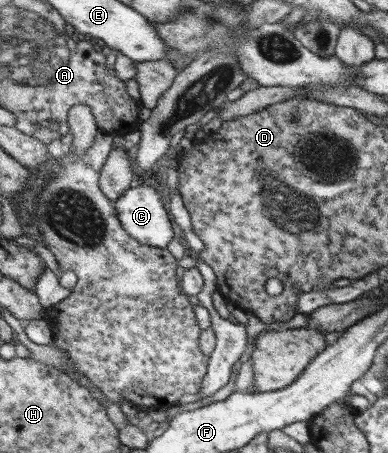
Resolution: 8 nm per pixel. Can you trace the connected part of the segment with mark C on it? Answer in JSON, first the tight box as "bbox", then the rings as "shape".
{"bbox":[113,183,174,248],"shape":[[[146,183],[137,187],[129,187],[113,202],[113,206],[120,226],[126,231],[126,234],[130,235],[130,238],[150,247],[165,248],[174,237],[172,223],[168,219],[164,203],[160,200],[160,195],[154,190],[154,187],[148,186]]]}

